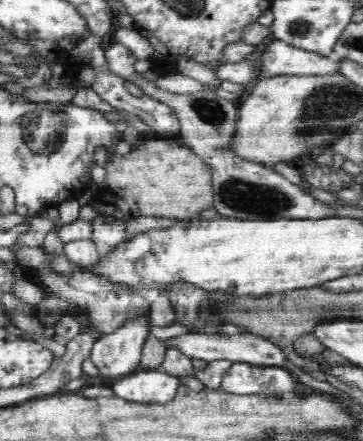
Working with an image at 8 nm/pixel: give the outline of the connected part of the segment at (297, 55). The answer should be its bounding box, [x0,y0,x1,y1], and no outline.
[258,40,338,78]

